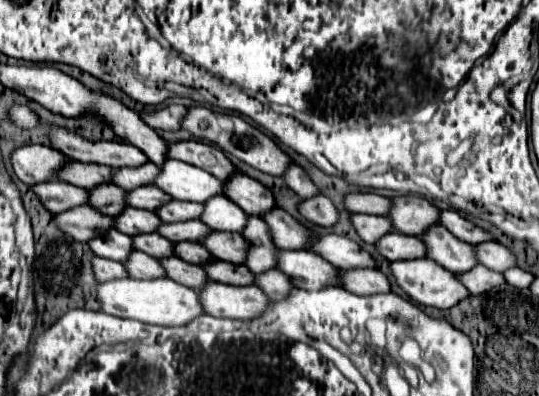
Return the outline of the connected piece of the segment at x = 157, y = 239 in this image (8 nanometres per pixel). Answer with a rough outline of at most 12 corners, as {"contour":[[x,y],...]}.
{"contour":[[158,233],[132,237],[134,249],[156,259],[170,257],[172,241]]}

